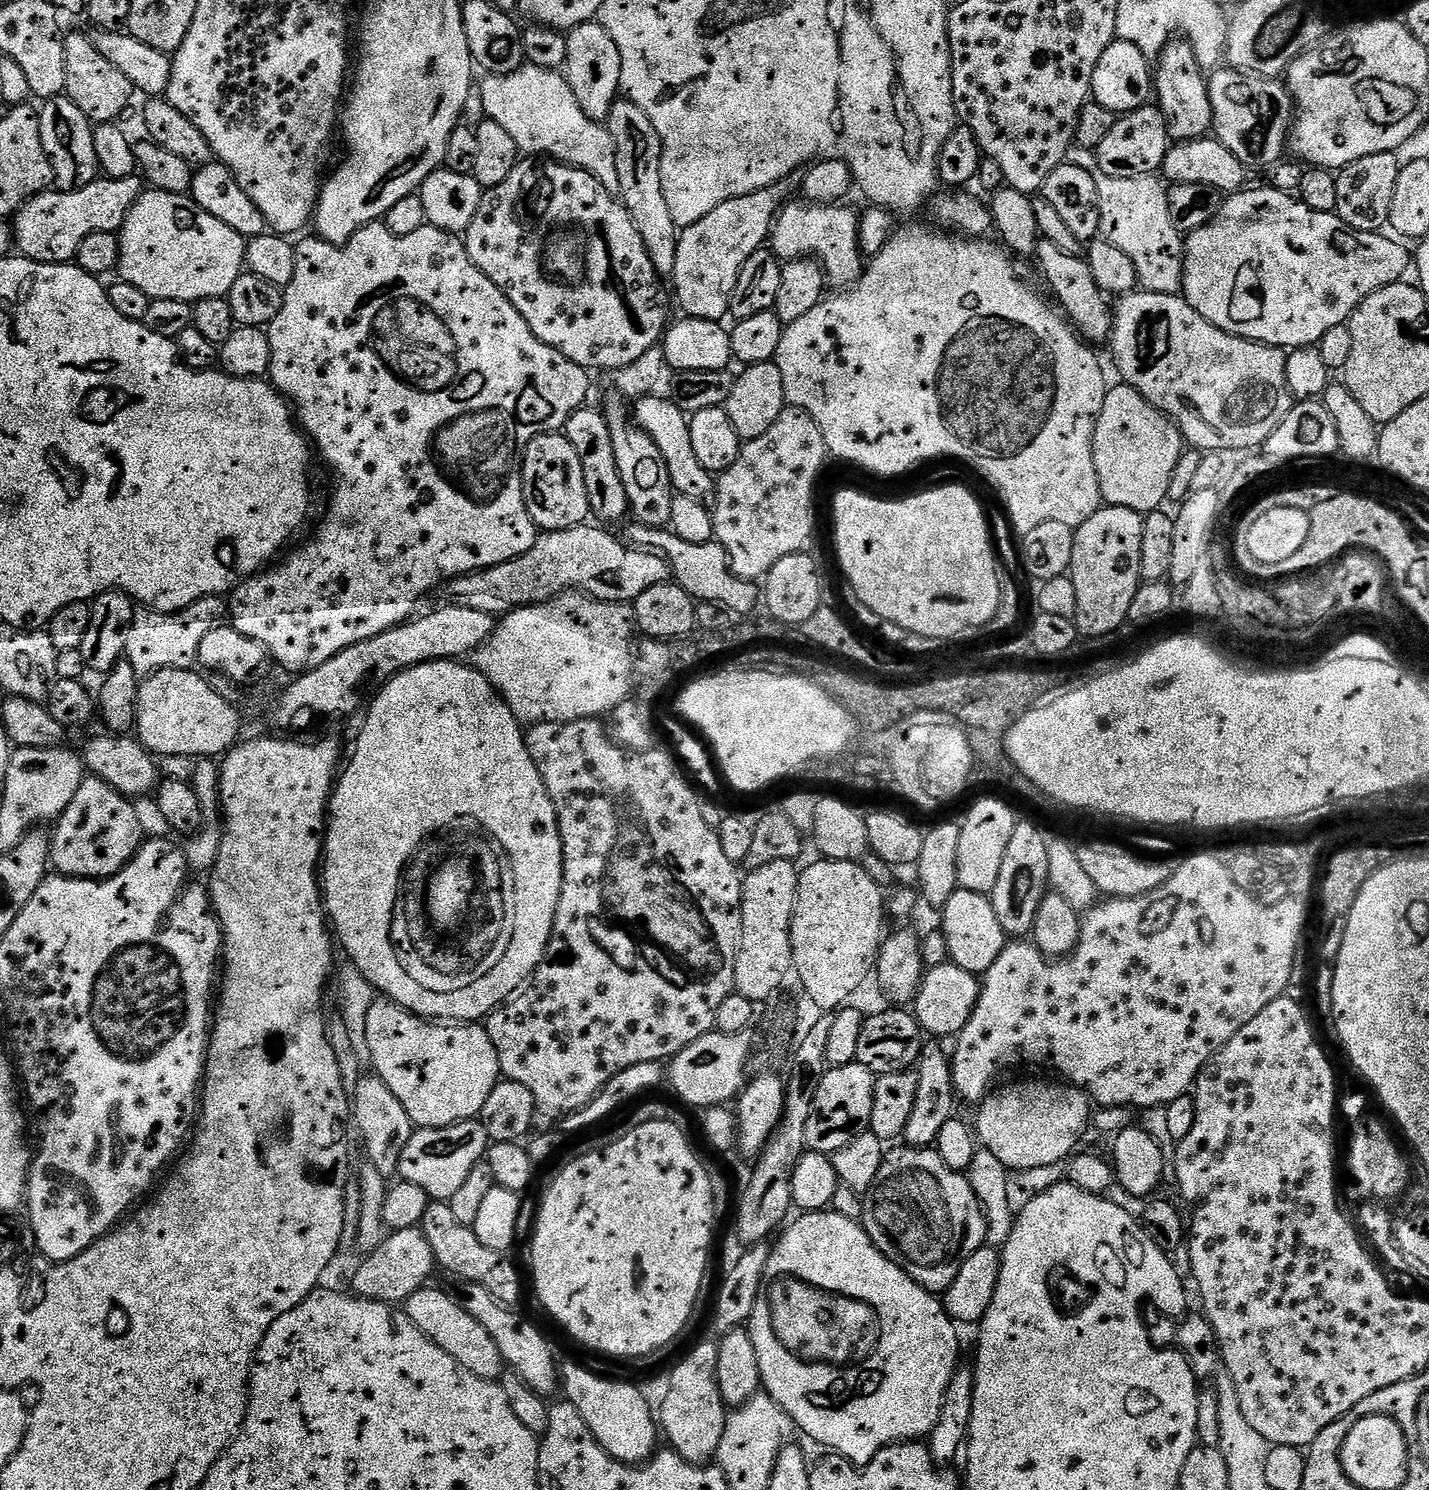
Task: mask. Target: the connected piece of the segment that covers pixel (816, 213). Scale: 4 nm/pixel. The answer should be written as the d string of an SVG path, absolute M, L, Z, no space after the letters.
M793 202L785 203L784 207L780 209L772 226L772 235L770 237L771 251L775 252L780 257L781 261L787 262L790 260L802 260L805 258L815 258L820 261L822 267L824 267L824 275L829 285L837 284L835 287L840 290L847 289L849 286L856 283L860 279L862 271L862 253L860 251L859 244L856 243L858 238L858 228L860 226L860 217L856 212L852 213L850 209L844 208L848 206L841 206L840 204L814 204L811 202L799 202L800 204L792 204Z

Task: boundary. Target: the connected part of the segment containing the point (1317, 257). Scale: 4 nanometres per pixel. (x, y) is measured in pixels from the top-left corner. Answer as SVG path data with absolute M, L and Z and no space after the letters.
M1245 187L1243 190L1231 193L1221 203L1215 218L1206 222L1206 226L1187 233L1184 242L1184 287L1182 295L1188 304L1194 306L1194 310L1198 310L1198 314L1202 314L1202 318L1206 318L1206 322L1218 326L1223 332L1229 332L1247 340L1257 340L1260 344L1269 344L1271 348L1281 350L1311 348L1319 345L1322 334L1326 334L1326 330L1334 330L1334 326L1347 324L1352 318L1352 311L1370 294L1374 294L1379 288L1385 288L1403 281L1407 277L1404 275L1407 272L1409 275L1410 272L1410 252L1409 249L1407 252L1403 248L1405 245L1399 239L1379 232L1354 230L1350 226L1346 226L1346 222L1342 222L1342 218L1338 218L1335 212L1319 213L1318 210L1311 209L1310 206L1304 204L1303 200L1295 195L1292 196L1287 196L1286 193L1279 192L1276 188Z

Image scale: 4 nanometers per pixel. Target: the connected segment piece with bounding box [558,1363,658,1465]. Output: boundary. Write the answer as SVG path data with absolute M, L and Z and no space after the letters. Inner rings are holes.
M561 1363L558 1368L558 1380L564 1384L563 1399L568 1400L574 1410L590 1426L590 1434L598 1438L602 1450L623 1464L643 1464L651 1460L656 1448L656 1432L658 1420L654 1408L648 1405L648 1400L632 1384L624 1380L607 1380L580 1364ZM656 1448L656 1449L655 1449Z

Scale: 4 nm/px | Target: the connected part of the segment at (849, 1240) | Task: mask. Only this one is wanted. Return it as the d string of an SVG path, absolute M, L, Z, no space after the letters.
M833 1210L805 1212L797 1217L796 1221L793 1219L779 1233L780 1241L771 1245L764 1267L764 1277L760 1283L758 1302L754 1306L754 1314L747 1322L746 1331L752 1335L754 1354L758 1354L760 1382L767 1396L778 1402L778 1406L782 1406L782 1410L792 1419L793 1425L799 1431L801 1428L814 1443L828 1448L824 1450L829 1453L844 1457L851 1464L863 1466L873 1460L883 1448L901 1442L919 1441L934 1430L934 1422L938 1422L938 1414L942 1410L950 1378L954 1378L961 1363L960 1336L956 1333L958 1328L948 1317L943 1303L933 1293L927 1292L921 1284L911 1280L900 1269L899 1264L886 1258L876 1249L863 1223L844 1218Z

